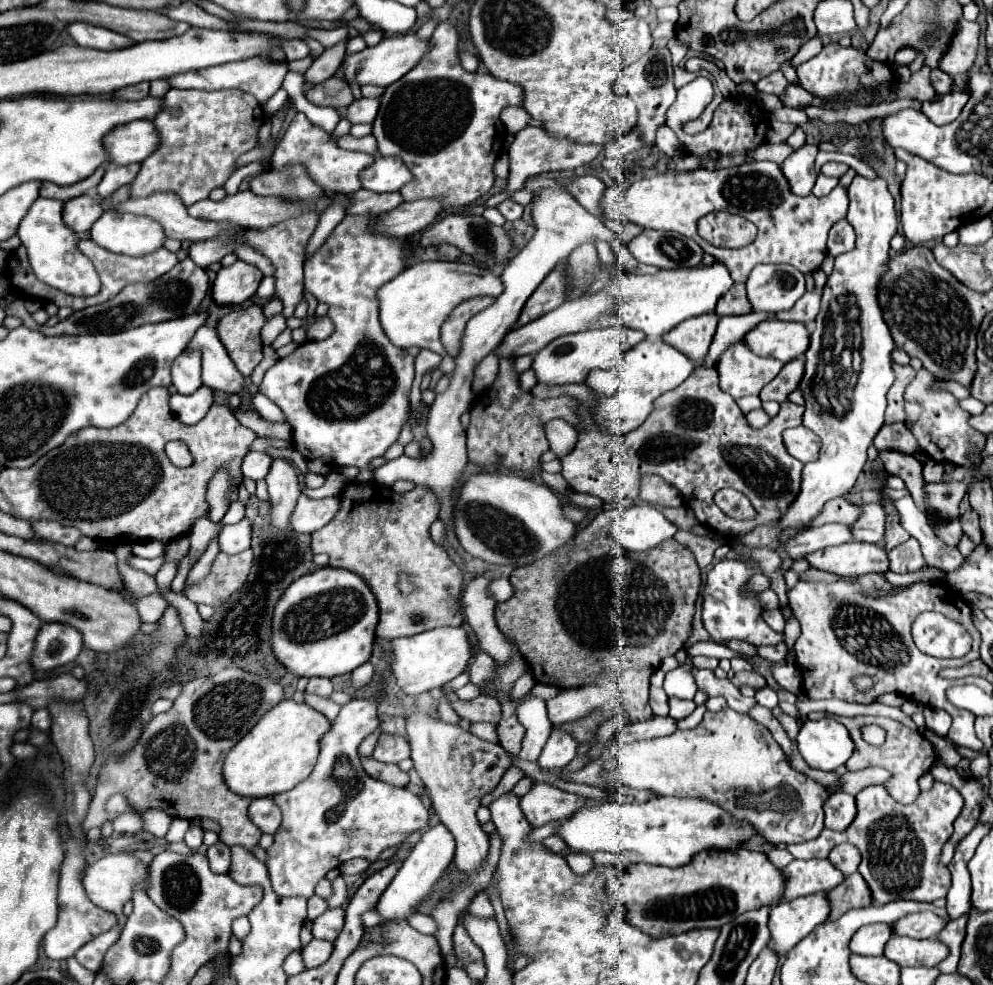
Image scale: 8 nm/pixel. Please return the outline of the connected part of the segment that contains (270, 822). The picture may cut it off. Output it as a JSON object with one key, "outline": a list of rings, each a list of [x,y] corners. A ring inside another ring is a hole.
{"outline":[[[271,797],[253,799],[249,805],[249,819],[259,827],[261,833],[273,835],[281,823],[281,811]]]}

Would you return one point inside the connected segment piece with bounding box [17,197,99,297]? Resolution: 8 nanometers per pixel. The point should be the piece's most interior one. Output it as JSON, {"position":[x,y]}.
{"position":[52,247]}

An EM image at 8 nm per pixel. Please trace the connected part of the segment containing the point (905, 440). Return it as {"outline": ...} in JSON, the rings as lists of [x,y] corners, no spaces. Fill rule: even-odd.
{"outline":[[[903,423],[883,425],[881,431],[877,433],[873,445],[877,451],[901,449],[901,453],[909,453],[909,455],[913,455],[917,451],[917,441],[913,439],[913,435],[907,431],[907,427]]]}

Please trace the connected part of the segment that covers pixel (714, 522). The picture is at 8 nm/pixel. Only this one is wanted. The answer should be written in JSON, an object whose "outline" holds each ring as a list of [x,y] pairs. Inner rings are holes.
{"outline":[[[697,367],[685,383],[681,383],[677,389],[657,397],[653,407],[655,407],[655,411],[645,419],[645,423],[639,425],[633,433],[627,433],[623,437],[605,433],[605,431],[593,427],[591,421],[587,423],[587,413],[581,407],[579,413],[581,413],[581,419],[585,421],[585,425],[589,425],[589,431],[579,433],[579,441],[577,441],[575,449],[561,459],[561,465],[563,465],[561,475],[567,479],[567,483],[577,493],[589,493],[603,501],[621,503],[625,499],[637,499],[637,495],[639,495],[637,481],[641,477],[645,477],[649,473],[659,475],[665,483],[669,483],[681,491],[681,497],[695,511],[701,525],[709,525],[713,531],[717,531],[721,535],[747,533],[747,531],[755,529],[757,525],[779,521],[785,515],[785,509],[789,509],[789,505],[797,499],[797,491],[801,491],[803,463],[787,453],[787,447],[783,443],[783,431],[789,427],[801,425],[803,405],[783,401],[779,415],[773,417],[769,425],[765,425],[763,429],[751,429],[745,421],[745,415],[739,411],[735,399],[721,391],[717,371]],[[721,487],[731,487],[731,489],[747,493],[757,511],[755,519],[751,519],[751,521],[729,519],[713,503],[713,495]]]}

